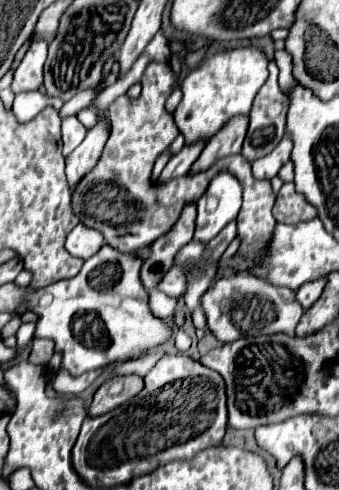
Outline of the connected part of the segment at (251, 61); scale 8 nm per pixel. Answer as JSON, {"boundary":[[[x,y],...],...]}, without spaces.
{"boundary":[[[242,47],[218,53],[212,59],[206,59],[198,69],[188,73],[188,77],[180,83],[184,97],[174,111],[174,121],[184,135],[186,145],[194,145],[196,141],[208,141],[230,119],[238,115],[248,115],[254,95],[268,77],[266,65],[268,59],[262,49]]]}

